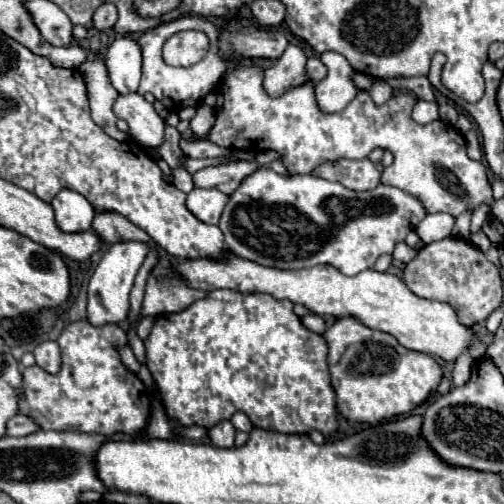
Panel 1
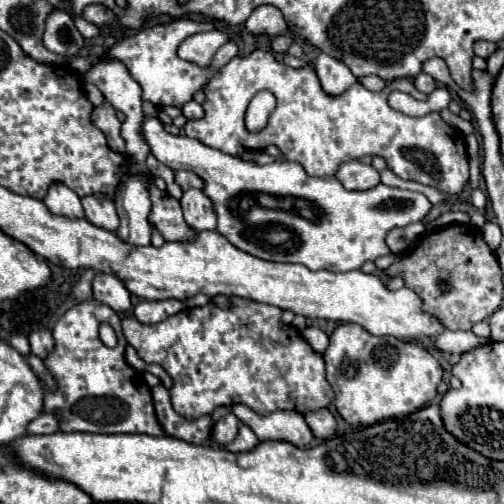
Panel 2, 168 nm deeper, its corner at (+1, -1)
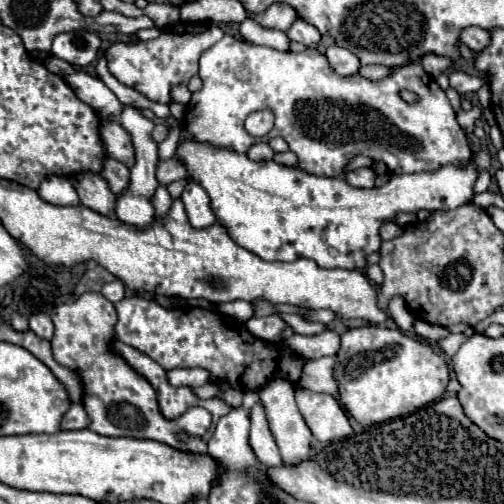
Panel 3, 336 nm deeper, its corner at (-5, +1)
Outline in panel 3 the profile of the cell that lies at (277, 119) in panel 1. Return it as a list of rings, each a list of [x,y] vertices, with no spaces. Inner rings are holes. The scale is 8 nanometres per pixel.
[[[224,36],[200,58],[202,88],[192,94],[188,102],[184,128],[196,142],[206,142],[216,148],[230,148],[238,154],[246,154],[258,138],[244,130],[244,120],[254,110],[270,110],[274,114],[274,128],[262,138],[268,142],[274,136],[282,136],[290,152],[298,156],[298,166],[312,176],[342,176],[342,168],[358,154],[372,160],[380,160],[392,174],[412,174],[420,170],[438,170],[448,162],[464,164],[472,150],[468,146],[464,130],[456,122],[456,114],[446,98],[446,92],[436,80],[424,72],[420,64],[404,64],[394,68],[386,78],[370,82],[360,74],[338,76],[328,64],[326,56],[316,48],[306,48],[300,54],[280,52],[268,46],[254,46],[234,36]],[[410,90],[416,94],[416,102],[404,102],[400,92]]]

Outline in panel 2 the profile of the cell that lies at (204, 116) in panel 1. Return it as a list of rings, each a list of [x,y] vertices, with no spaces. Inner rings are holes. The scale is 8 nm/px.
[[[194,100],[186,102],[184,108],[182,108],[182,112],[184,112],[186,120],[200,120],[200,118],[204,116],[204,108],[202,108],[202,104],[198,104],[198,102],[194,102]]]

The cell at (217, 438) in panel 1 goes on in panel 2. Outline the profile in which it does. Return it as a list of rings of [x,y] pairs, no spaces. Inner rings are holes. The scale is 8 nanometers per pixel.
[[[226,414],[224,418],[220,418],[214,426],[214,442],[218,444],[228,444],[234,440],[234,436],[238,434],[238,418],[234,414]]]

